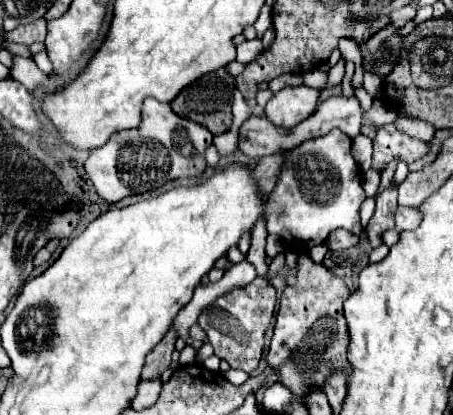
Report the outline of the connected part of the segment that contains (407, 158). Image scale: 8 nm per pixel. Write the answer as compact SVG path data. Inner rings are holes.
M386 124L378 130L374 138L374 160L372 168L374 170L384 170L384 166L392 158L400 158L406 164L416 162L428 152L428 142L420 142L414 138L408 138L406 134L398 132L394 124Z

